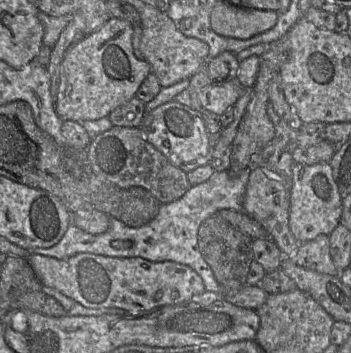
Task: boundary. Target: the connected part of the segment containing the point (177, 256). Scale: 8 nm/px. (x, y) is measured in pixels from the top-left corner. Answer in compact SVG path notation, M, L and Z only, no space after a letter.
M248 167L238 174L229 171L215 172L211 178L199 185L192 186L178 200L162 204L157 215L140 227L130 227L109 218L108 230L99 235L91 235L70 224L61 240L52 247L28 250L32 253L57 259L66 259L80 253L89 253L115 258L143 258L151 262L172 261L187 265L203 279L207 292L223 295L223 288L217 281L214 272L204 260L198 247L198 230L200 225L222 209L243 211L243 198L251 169Z

